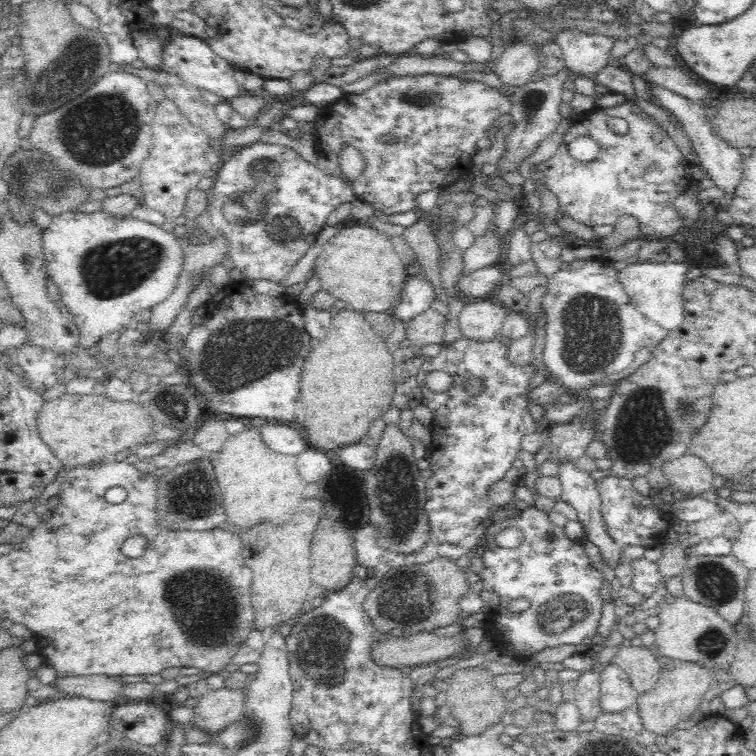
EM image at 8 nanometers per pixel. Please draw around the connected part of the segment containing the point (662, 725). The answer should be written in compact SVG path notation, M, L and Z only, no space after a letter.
M658 655L657 659L662 667L662 674L654 688L647 692L639 693L635 703L637 704L643 727L648 732L665 735L668 731L674 729L678 722L682 722L682 720L686 720L688 716L691 716L704 698L710 685L715 681L715 678L714 672L693 662L672 660L662 655Z

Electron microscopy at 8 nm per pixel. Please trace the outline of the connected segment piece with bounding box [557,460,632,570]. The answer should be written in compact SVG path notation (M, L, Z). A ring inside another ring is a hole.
M564 460L564 462L560 462L559 466L559 474L557 475L561 480L561 498L562 501L570 504L572 508L576 509L576 514L578 514L578 521L582 525L584 529L584 537L589 542L592 542L598 549L600 549L600 555L602 555L602 559L604 559L604 563L610 567L610 569L614 570L616 567L619 566L620 562L623 560L632 562L627 560L622 555L622 546L616 544L614 540L608 535L608 531L606 531L606 524L601 516L601 501L600 501L600 494L598 493L598 489L596 489L596 481L589 475L588 472L582 472L575 467L574 462L568 462Z

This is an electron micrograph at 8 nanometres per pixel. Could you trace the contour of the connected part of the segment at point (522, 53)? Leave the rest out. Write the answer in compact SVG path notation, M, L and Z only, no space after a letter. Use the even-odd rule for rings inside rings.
M530 41L512 43L492 67L500 82L520 87L531 81L539 68L539 47Z

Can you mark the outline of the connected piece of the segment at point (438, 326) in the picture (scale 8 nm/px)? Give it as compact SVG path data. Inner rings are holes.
M426 309L405 325L407 339L413 347L424 348L428 344L441 344L444 338L446 315Z

